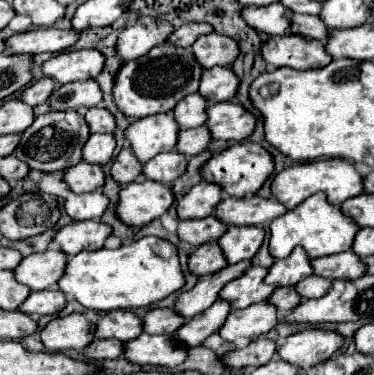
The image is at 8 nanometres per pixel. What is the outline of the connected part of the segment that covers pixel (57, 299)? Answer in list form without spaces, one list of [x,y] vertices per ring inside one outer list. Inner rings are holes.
[[[41,290],[41,292],[31,292],[25,302],[21,302],[19,310],[25,314],[35,314],[35,316],[45,316],[45,314],[57,314],[65,306],[65,294],[53,290]]]

